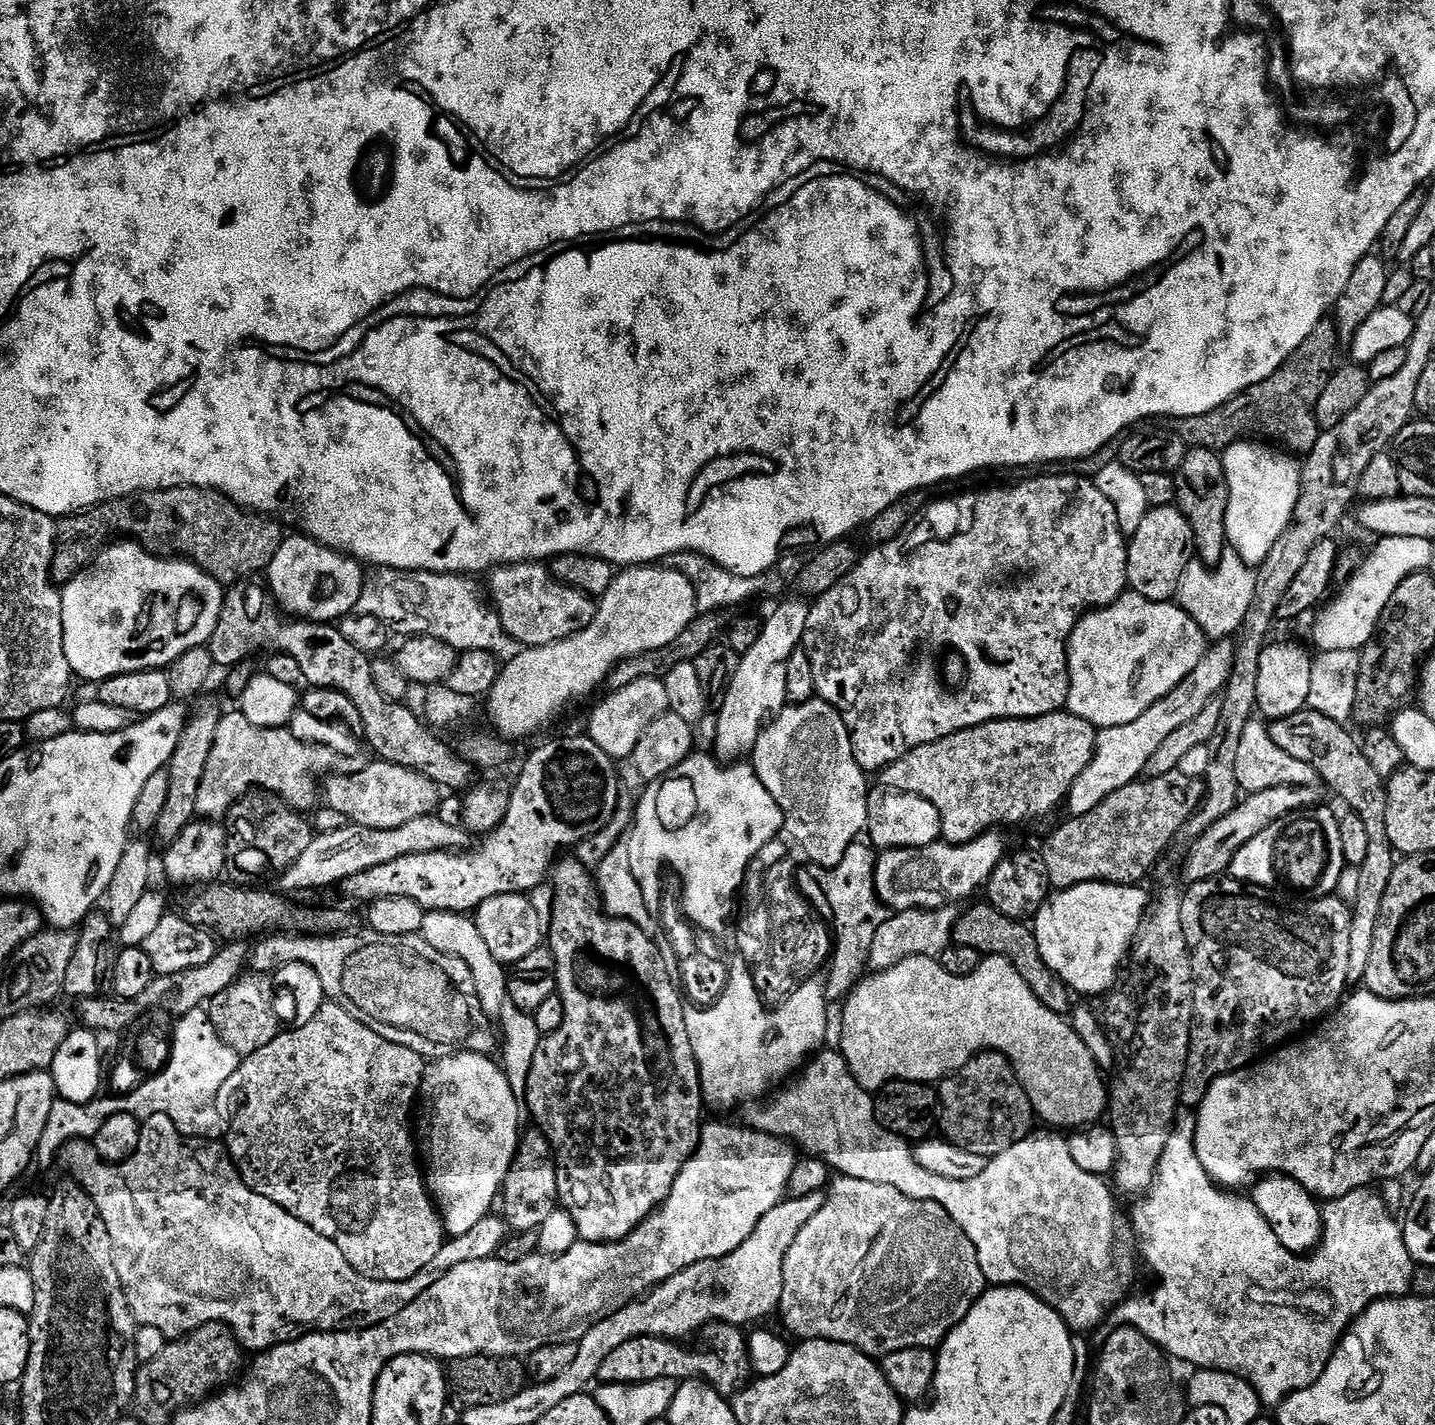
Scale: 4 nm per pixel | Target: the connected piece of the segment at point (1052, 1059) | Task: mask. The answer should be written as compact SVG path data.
M911 956L902 962L898 962L898 966L890 966L881 972L872 972L865 975L848 993L842 1007L844 1007L844 1017L840 1020L840 1044L838 1044L838 1048L839 1051L844 1053L844 1061L850 1066L852 1077L866 1089L879 1090L884 1085L892 1083L893 1080L913 1080L919 1084L939 1082L951 1076L952 1073L965 1068L976 1057L976 1053L987 1050L989 1053L1001 1052L1005 1059L1012 1063L1011 1071L1015 1073L1021 1087L1026 1090L1026 1094L1032 1103L1033 1113L1039 1119L1041 1116L1048 1123L1045 1125L1055 1126L1057 1129L1079 1130L1085 1126L1095 1125L1099 1121L1096 1119L1103 1112L1105 1115L1106 1109L1109 1107L1110 1096L1108 1100L1108 1092L1104 1089L1105 1077L1097 1068L1090 1050L1086 1050L1082 1038L1078 1038L1078 1034L1073 1030L1071 1023L1061 1013L1050 1010L1037 998L1034 990L1030 990L1030 986L1026 986L1022 974L1018 974L1015 966L1001 956L984 956L979 966L966 977L955 977L954 974L948 973L940 964L939 959L930 956Z

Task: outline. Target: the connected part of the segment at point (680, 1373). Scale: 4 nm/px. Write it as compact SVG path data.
M713 1322L700 1329L695 1337L692 1349L684 1348L683 1343L675 1340L666 1340L662 1336L639 1336L630 1342L622 1342L618 1350L610 1354L600 1367L598 1377L600 1384L641 1384L651 1380L674 1380L683 1382L686 1380L704 1380L718 1394L725 1398L735 1397L741 1388L747 1388L750 1383L750 1361L748 1359L748 1336L743 1327L734 1324L721 1324Z

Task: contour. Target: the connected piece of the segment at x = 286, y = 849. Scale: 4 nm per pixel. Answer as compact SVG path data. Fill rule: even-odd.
M263 790L249 792L230 809L227 816L234 820L236 832L240 834L242 826L244 834L249 834L253 839L252 844L258 850L262 850L271 860L273 867L278 870L286 870L300 858L315 836L314 829L303 817L305 816L303 813L289 807L279 796Z

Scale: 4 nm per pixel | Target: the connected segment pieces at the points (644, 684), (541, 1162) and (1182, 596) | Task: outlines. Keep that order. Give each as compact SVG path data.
M659 676L638 678L638 682L630 682L630 686L622 686L622 690L608 692L605 700L592 712L588 720L586 734L606 754L617 762L627 761L638 746L638 738L665 712L669 711L666 698L666 686Z
M532 1126L521 1135L520 1144L511 1157L512 1165L504 1176L502 1195L505 1200L505 1210L502 1219L513 1233L535 1232L558 1210L558 1174L556 1159L552 1157L550 1142L541 1134L539 1128Z
M1228 548L1214 568L1202 564L1196 558L1188 563L1175 599L1199 623L1209 641L1220 642L1233 637L1243 627L1251 599L1254 598L1256 581L1255 569Z

